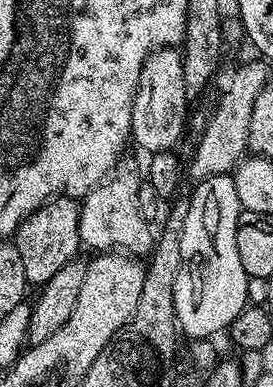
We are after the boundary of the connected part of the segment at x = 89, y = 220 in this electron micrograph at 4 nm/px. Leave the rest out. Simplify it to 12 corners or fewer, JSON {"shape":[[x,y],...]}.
{"shape":[[118,169],[80,203],[80,237],[98,253],[149,256],[140,175]]}

